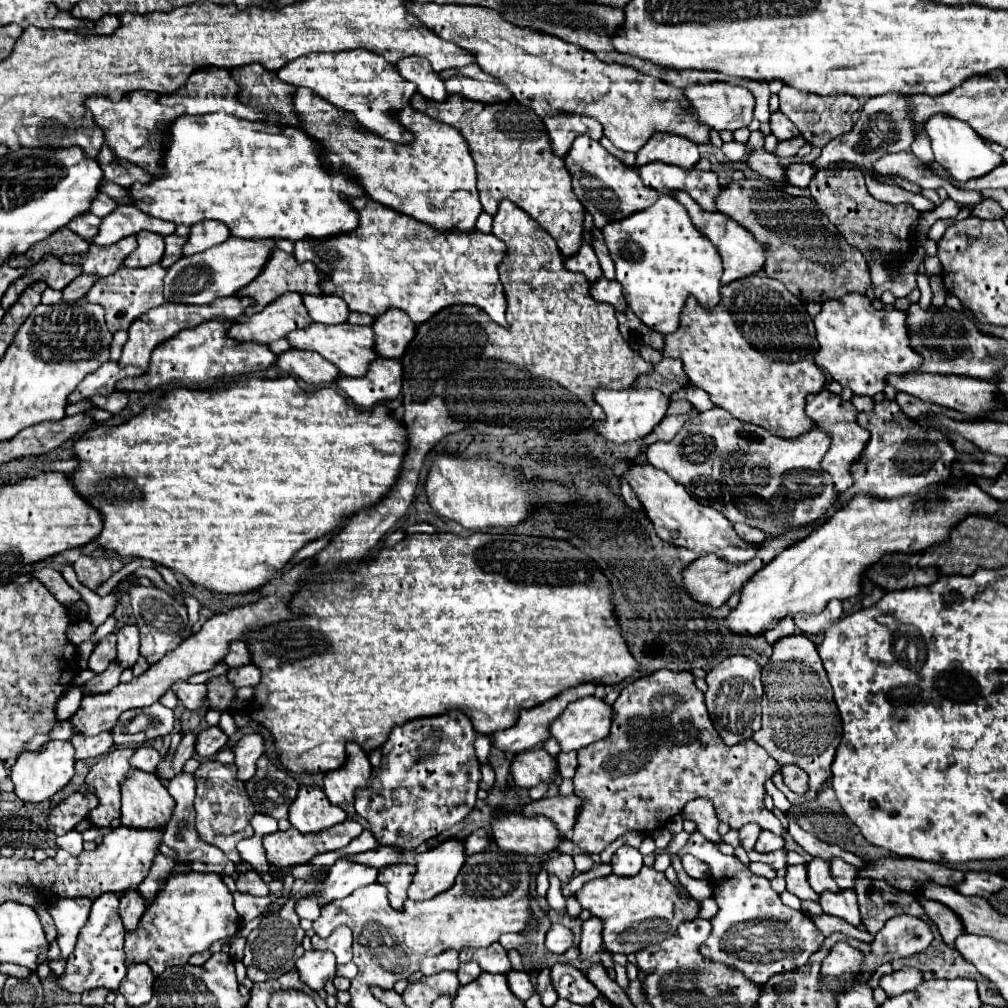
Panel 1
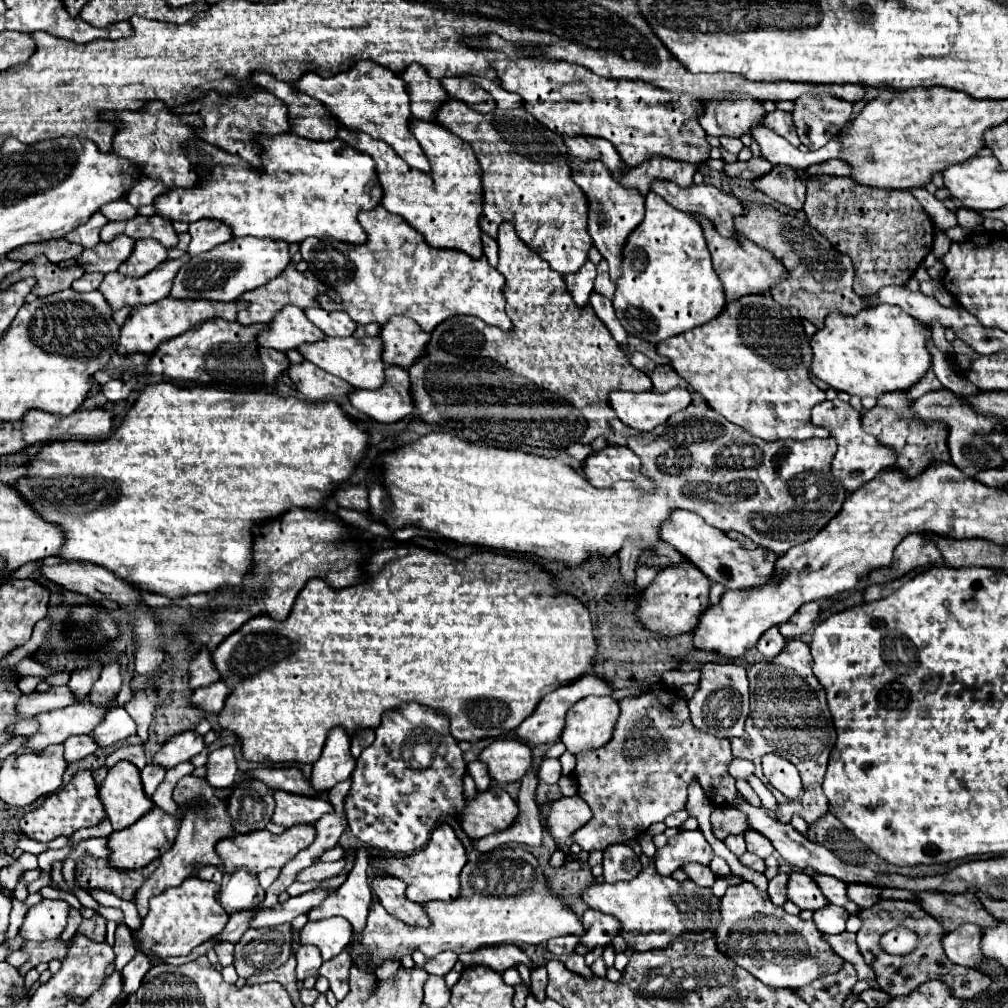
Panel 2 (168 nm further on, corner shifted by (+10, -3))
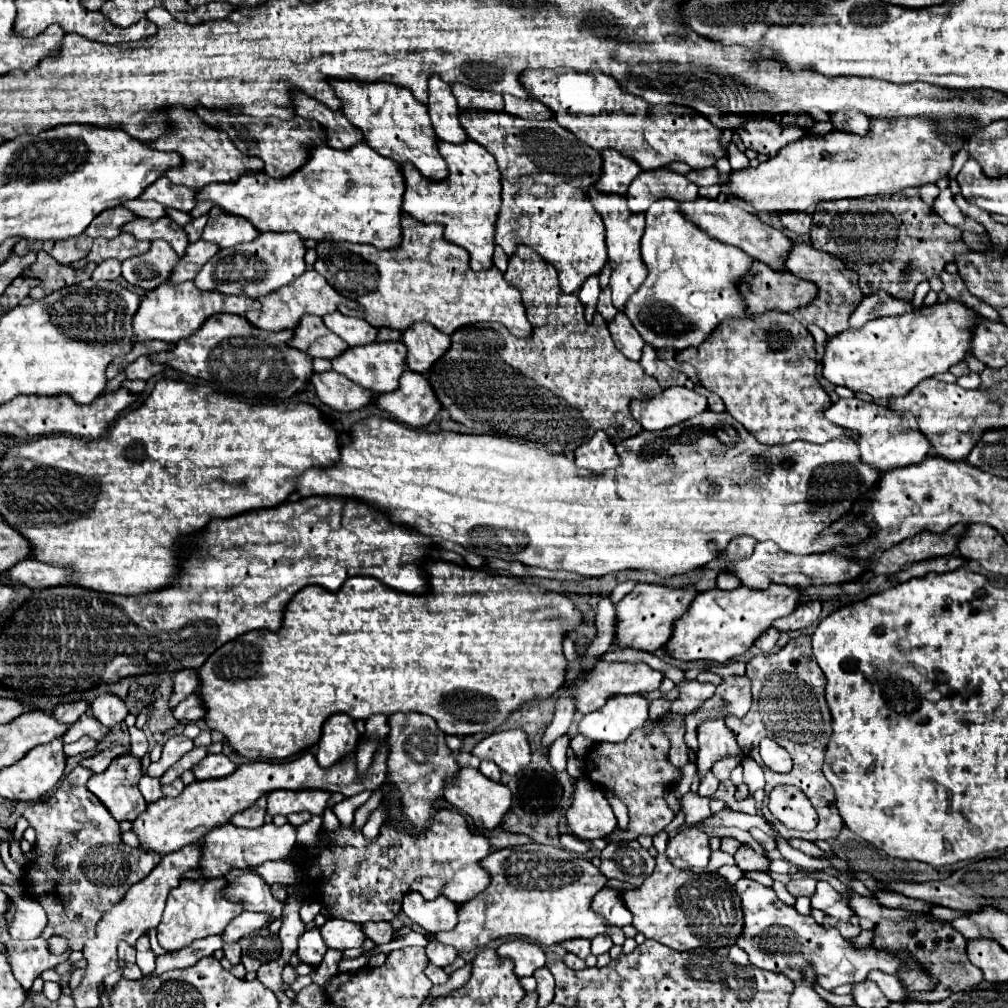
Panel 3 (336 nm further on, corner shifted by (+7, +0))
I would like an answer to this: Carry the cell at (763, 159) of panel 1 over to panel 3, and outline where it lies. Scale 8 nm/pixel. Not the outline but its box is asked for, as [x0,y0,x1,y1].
[779,212,812,234]

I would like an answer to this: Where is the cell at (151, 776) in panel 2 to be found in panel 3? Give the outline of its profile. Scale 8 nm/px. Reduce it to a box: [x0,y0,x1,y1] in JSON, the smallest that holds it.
[139,774,163,802]

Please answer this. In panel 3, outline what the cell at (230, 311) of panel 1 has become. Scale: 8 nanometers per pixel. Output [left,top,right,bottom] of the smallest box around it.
[133,282,249,342]

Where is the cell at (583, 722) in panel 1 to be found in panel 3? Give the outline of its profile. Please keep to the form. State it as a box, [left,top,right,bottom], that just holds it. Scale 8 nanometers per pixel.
[579,694,649,742]

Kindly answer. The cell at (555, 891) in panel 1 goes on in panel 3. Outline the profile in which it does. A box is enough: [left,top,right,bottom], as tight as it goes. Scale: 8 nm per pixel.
[560,833,589,854]

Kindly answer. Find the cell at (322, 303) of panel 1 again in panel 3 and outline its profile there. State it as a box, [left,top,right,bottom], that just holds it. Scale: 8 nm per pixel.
[323,312,377,346]

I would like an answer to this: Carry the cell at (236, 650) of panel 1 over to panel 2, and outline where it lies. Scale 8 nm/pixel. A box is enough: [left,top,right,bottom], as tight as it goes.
[188,651,218,691]

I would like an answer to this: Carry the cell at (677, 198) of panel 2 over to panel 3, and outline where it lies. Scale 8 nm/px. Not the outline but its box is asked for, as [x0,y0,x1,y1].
[677,198,791,268]

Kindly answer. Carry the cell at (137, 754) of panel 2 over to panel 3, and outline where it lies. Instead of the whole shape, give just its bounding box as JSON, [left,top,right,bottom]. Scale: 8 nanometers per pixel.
[5,746,161,990]

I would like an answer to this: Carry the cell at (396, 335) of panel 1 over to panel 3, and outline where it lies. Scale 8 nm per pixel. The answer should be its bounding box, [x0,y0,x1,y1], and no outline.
[401,322,449,374]

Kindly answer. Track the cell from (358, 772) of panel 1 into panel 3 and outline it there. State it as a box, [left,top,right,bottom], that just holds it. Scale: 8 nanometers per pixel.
[317,714,359,768]

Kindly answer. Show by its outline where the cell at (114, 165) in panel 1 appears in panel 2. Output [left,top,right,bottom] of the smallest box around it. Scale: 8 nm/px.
[126,177,168,207]

